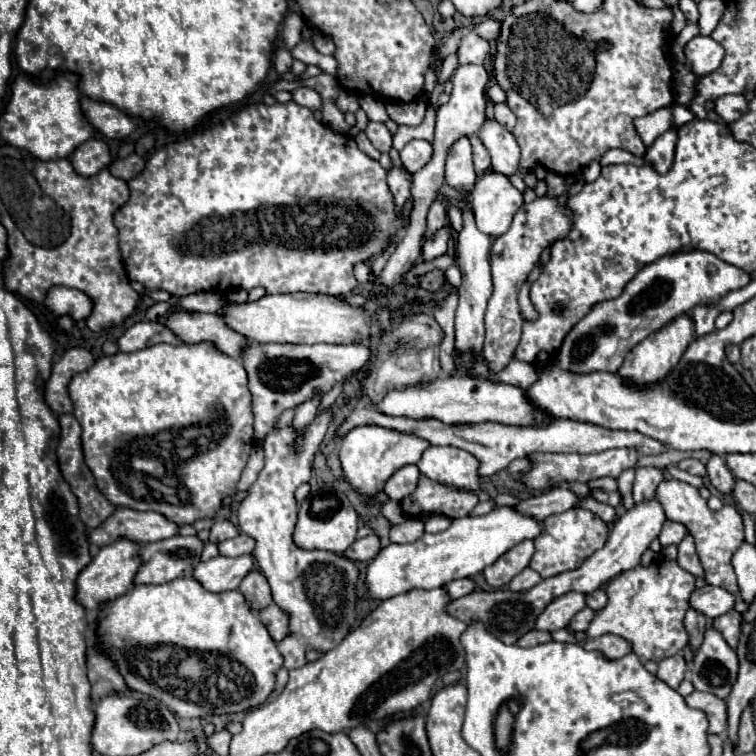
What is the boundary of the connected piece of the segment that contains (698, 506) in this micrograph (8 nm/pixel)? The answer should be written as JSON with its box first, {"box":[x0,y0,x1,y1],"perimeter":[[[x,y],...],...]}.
{"box":[656,479,744,593],"perimeter":[[[668,479],[662,481],[656,489],[656,499],[662,503],[666,517],[670,521],[678,521],[682,525],[688,527],[690,535],[696,541],[696,551],[700,557],[700,563],[706,571],[706,583],[710,585],[720,585],[730,593],[738,591],[738,583],[736,583],[736,575],[732,569],[732,555],[734,551],[740,547],[740,543],[744,541],[744,529],[742,529],[742,517],[740,513],[736,513],[734,505],[724,505],[720,511],[710,511],[706,501],[700,497],[698,489],[678,481],[678,479]]]}

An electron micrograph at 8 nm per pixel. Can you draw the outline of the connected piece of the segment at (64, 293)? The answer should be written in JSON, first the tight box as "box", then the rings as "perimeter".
{"box":[46,287,92,319],"perimeter":[[[52,287],[46,297],[46,307],[56,315],[70,315],[72,319],[86,319],[92,313],[92,299],[80,289]]]}

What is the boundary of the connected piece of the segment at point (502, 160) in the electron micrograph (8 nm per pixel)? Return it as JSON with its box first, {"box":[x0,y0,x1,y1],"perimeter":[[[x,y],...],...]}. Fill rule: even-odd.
{"box":[478,119,520,175],"perimeter":[[[486,119],[478,129],[482,145],[492,157],[492,169],[502,175],[514,175],[520,171],[520,147],[510,131],[496,119]]]}

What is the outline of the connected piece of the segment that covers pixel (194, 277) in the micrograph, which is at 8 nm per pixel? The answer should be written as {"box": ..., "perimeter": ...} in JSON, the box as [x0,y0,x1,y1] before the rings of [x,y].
{"box":[114,101,404,297],"perimeter":[[[288,101],[288,103],[276,103],[272,107],[264,103],[248,105],[238,113],[234,113],[230,119],[218,125],[212,125],[210,129],[198,131],[188,139],[170,143],[158,149],[148,159],[146,169],[136,179],[132,179],[130,201],[124,207],[120,207],[120,211],[114,215],[114,223],[120,231],[120,251],[126,261],[128,277],[132,281],[142,283],[148,291],[164,289],[174,297],[186,297],[200,291],[214,291],[218,287],[244,289],[244,291],[250,291],[254,287],[264,287],[268,295],[306,291],[306,293],[326,293],[326,295],[338,297],[338,295],[350,293],[358,285],[352,273],[356,263],[366,263],[386,251],[386,247],[392,243],[396,233],[404,227],[404,213],[396,209],[394,197],[386,183],[386,171],[378,161],[362,153],[350,135],[340,135],[332,131],[324,123],[316,121],[310,109]]]}

